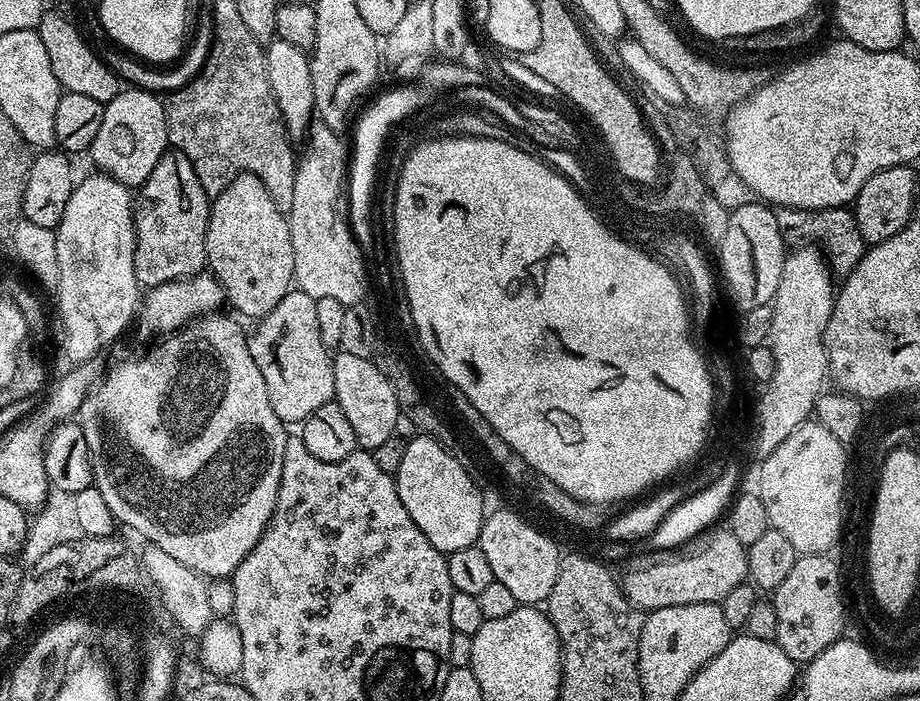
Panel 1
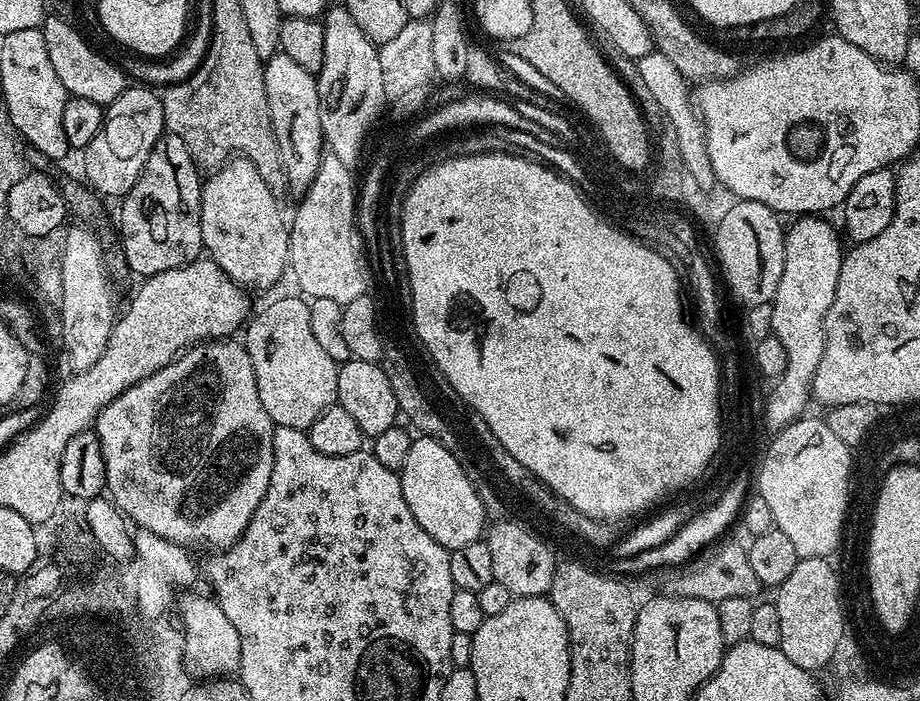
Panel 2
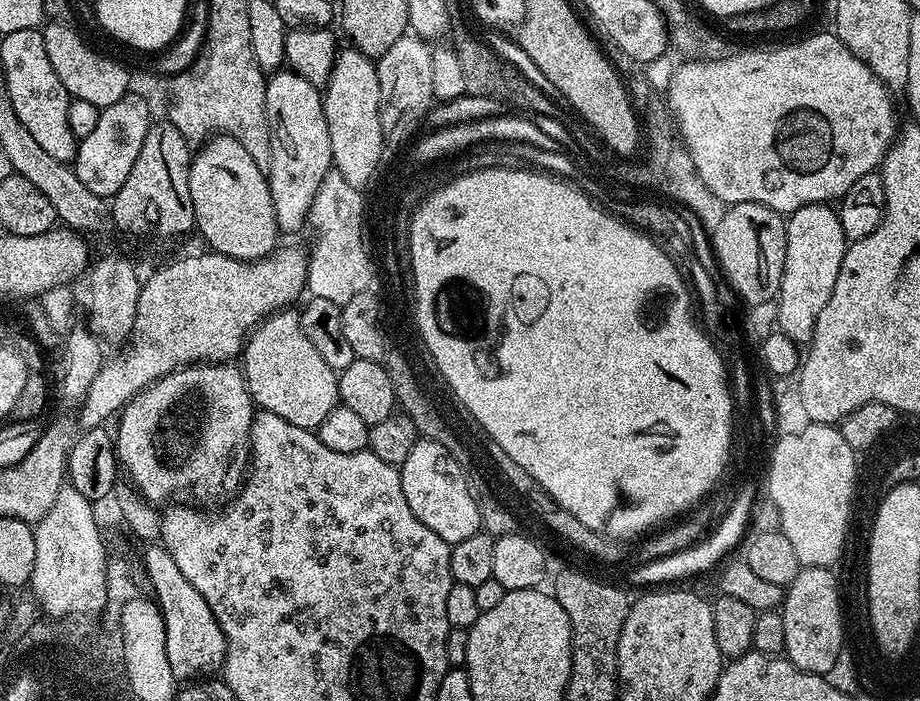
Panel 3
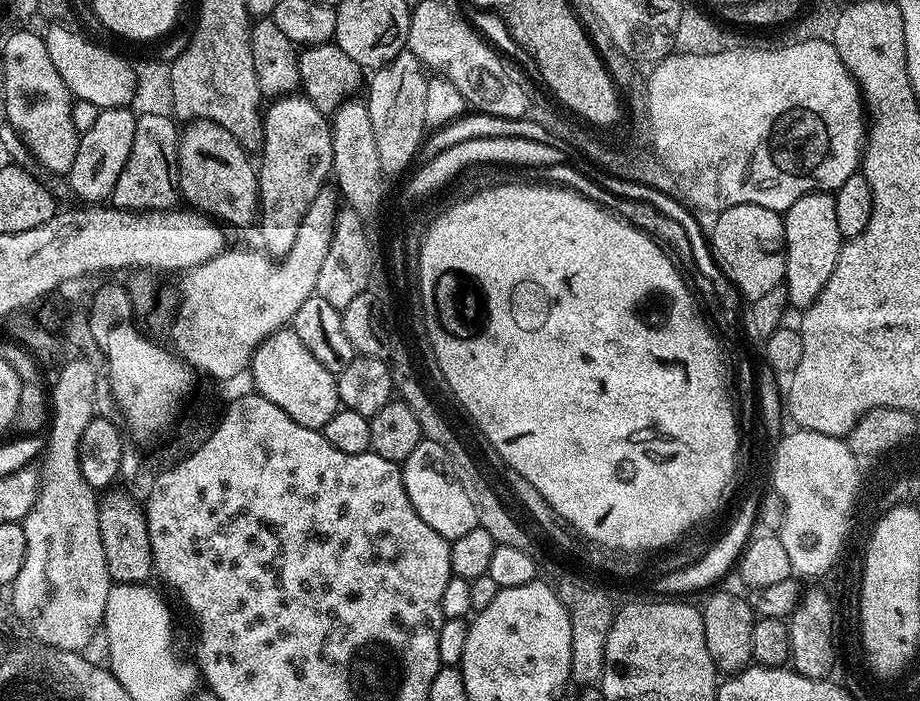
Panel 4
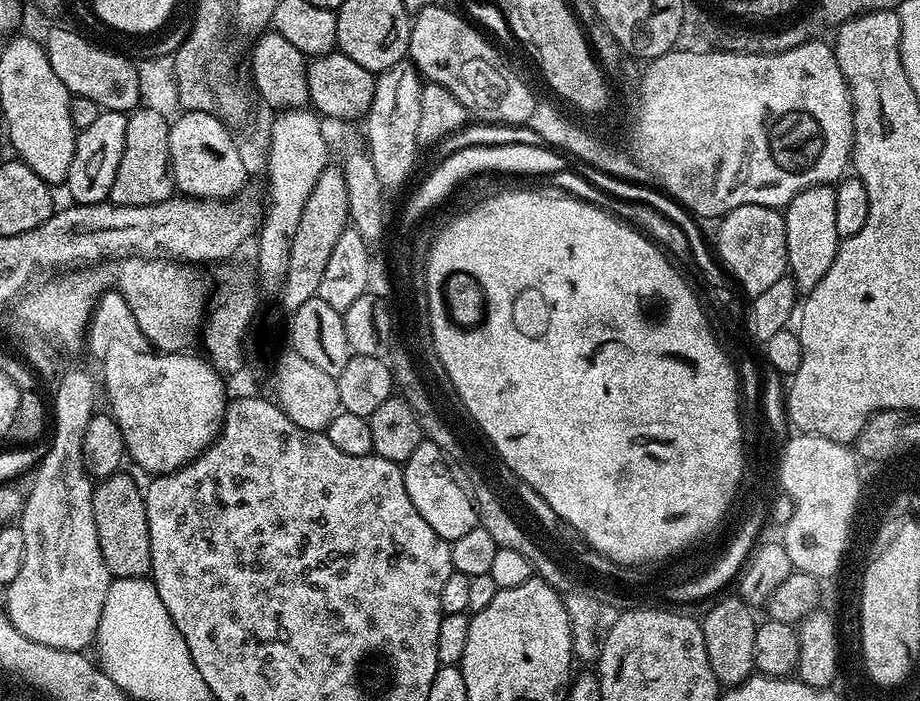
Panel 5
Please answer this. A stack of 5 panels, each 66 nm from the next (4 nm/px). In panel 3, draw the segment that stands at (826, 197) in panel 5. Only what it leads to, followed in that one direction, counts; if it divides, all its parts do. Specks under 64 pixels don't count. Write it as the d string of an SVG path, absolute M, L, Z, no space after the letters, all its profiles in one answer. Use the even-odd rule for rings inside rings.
M807 204L787 217L786 262L778 293L776 323L779 331L786 333L797 346L811 341L818 314L822 314L822 306L830 302L834 282L838 282L838 270L842 270L842 258L848 246L835 207Z

